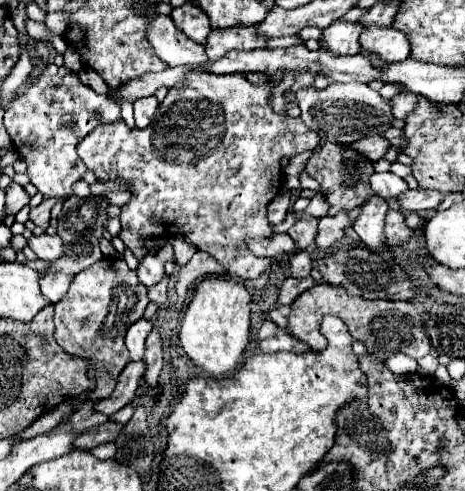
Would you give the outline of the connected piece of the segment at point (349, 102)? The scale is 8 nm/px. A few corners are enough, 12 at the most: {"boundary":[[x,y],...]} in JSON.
{"boundary":[[366,83],[300,89],[302,121],[332,143],[392,127]]}

